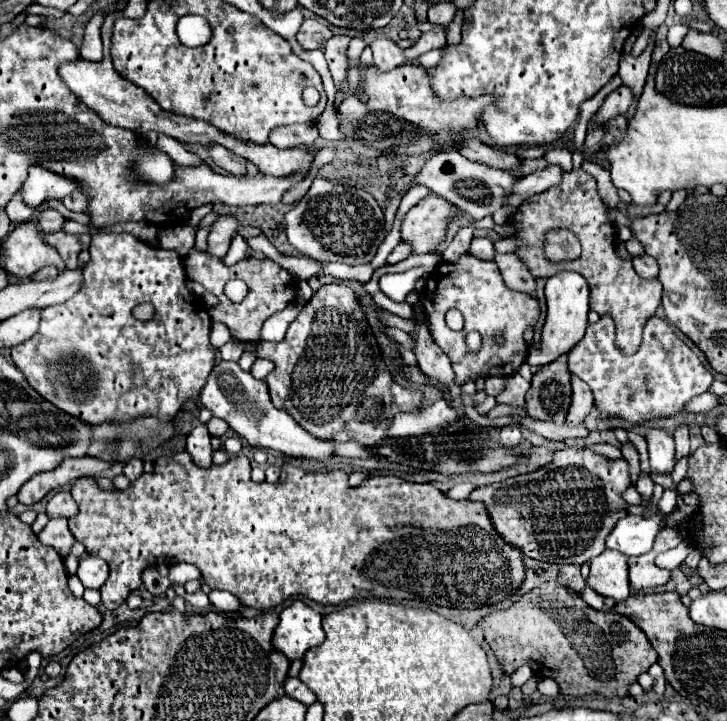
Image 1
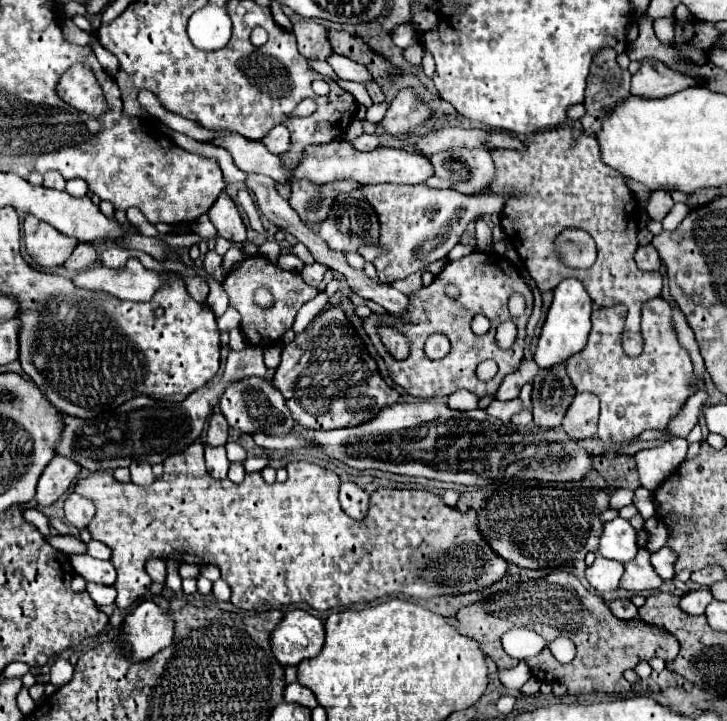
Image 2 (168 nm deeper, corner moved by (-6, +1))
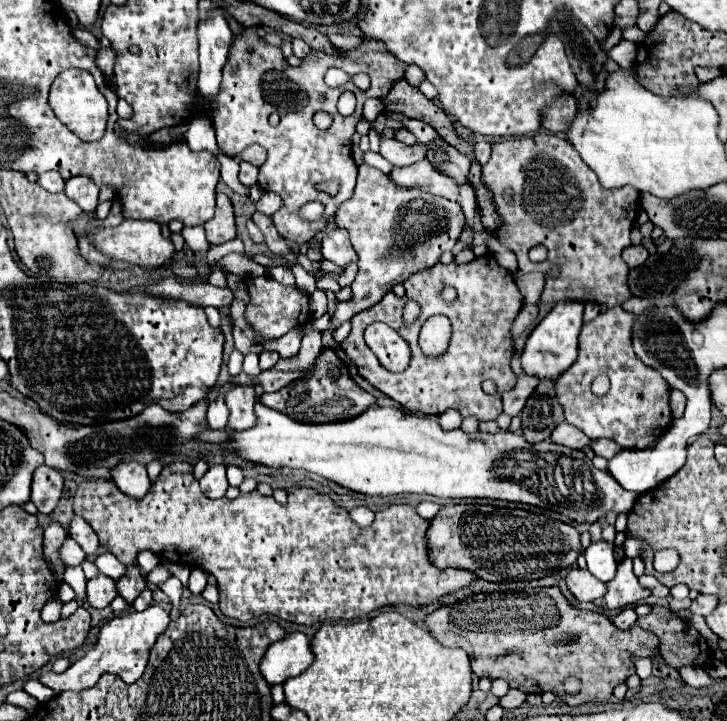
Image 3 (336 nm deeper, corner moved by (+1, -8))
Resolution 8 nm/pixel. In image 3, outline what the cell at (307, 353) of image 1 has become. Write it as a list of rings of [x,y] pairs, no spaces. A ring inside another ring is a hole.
[[[323,348],[317,356],[313,370],[307,370],[305,376],[293,380],[291,384],[287,384],[285,388],[273,394],[263,394],[261,402],[277,412],[287,414],[297,422],[307,422],[307,424],[329,424],[329,422],[351,420],[377,404],[373,394],[361,390],[353,382],[347,366],[341,362],[341,358],[333,348]]]

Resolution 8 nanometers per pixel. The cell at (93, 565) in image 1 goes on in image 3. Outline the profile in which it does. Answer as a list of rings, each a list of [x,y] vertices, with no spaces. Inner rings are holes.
[[[97,574],[95,578],[87,580],[87,600],[93,608],[105,608],[111,604],[111,600],[117,596],[115,580],[109,576]]]

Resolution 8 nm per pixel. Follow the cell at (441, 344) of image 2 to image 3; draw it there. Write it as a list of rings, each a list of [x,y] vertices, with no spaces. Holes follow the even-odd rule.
[[[431,316],[423,326],[419,334],[419,346],[425,356],[443,356],[449,348],[451,338],[451,324],[447,316]]]

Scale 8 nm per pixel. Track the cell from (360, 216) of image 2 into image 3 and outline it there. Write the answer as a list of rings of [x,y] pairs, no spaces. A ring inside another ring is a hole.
[[[335,226],[325,234],[325,238],[321,240],[321,248],[323,248],[323,256],[335,262],[337,266],[347,266],[349,262],[357,260],[357,254],[349,242],[349,232],[339,226]]]

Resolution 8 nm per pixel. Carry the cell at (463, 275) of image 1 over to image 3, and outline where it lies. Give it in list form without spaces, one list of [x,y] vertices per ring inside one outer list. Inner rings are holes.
[[[485,254],[481,258],[475,258],[459,266],[453,262],[435,264],[435,268],[427,272],[417,272],[405,282],[405,298],[387,292],[387,296],[383,296],[379,304],[351,318],[353,324],[351,334],[341,342],[341,346],[349,354],[349,358],[357,364],[359,374],[365,380],[369,380],[377,390],[397,400],[407,410],[417,410],[423,414],[441,414],[447,408],[455,408],[463,416],[477,416],[479,420],[495,420],[503,412],[501,394],[515,386],[515,374],[511,370],[513,340],[509,330],[511,322],[515,320],[515,316],[523,306],[523,296],[515,284],[513,274],[503,266],[499,266],[491,254]],[[445,284],[457,290],[457,300],[453,304],[445,304],[439,298],[439,292]],[[405,298],[417,300],[423,308],[421,316],[411,326],[405,326],[401,320]],[[433,314],[445,314],[453,326],[453,338],[449,350],[441,358],[425,358],[423,352],[419,350],[419,328]],[[371,322],[385,322],[387,326],[397,330],[403,340],[407,340],[407,344],[411,346],[411,364],[405,372],[391,374],[389,370],[381,368],[375,354],[367,348],[363,340],[363,330]],[[483,380],[493,380],[497,384],[497,392],[485,394],[481,390]]]

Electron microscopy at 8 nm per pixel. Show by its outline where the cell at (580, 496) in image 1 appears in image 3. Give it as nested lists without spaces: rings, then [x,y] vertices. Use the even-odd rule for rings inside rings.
[[[491,504],[443,506],[427,530],[429,560],[439,568],[457,566],[489,582],[539,580],[569,568],[583,554],[581,534],[567,522],[543,520],[525,508],[499,508]]]

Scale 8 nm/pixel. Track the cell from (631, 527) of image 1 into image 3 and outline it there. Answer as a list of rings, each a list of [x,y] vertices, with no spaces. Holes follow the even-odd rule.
[[[599,540],[593,542],[587,550],[585,550],[585,558],[587,558],[587,570],[597,576],[603,582],[609,582],[615,572],[617,572],[617,560],[615,560],[615,552],[613,552],[613,544]]]

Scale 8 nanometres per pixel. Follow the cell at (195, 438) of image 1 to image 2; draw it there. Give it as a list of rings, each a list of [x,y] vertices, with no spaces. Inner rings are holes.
[[[206,445],[206,467],[214,479],[226,479],[226,473],[230,467],[230,461],[226,457],[226,449]]]

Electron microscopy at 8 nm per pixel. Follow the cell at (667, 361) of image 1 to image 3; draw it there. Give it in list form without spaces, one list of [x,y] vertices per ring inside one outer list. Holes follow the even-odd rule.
[[[615,306],[583,324],[579,334],[579,356],[573,366],[557,378],[555,388],[565,410],[565,420],[583,430],[591,440],[611,438],[621,448],[647,448],[655,438],[655,430],[659,438],[669,426],[671,386],[655,368],[645,366],[633,352],[633,322],[635,314]],[[599,374],[607,374],[611,380],[611,388],[603,398],[595,398],[591,392],[591,382]]]

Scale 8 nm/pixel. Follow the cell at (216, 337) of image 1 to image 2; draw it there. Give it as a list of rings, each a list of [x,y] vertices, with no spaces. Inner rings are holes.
[[[238,329],[230,331],[230,349],[232,351],[242,351],[246,347],[250,347],[250,343],[246,343],[246,337],[242,335],[242,331],[238,331]]]

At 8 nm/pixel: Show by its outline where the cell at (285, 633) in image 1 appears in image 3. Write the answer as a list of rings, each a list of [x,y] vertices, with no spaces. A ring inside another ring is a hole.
[[[287,632],[285,638],[267,648],[261,660],[261,672],[263,678],[273,686],[285,682],[287,678],[299,676],[313,660],[315,654],[309,638],[303,632]]]

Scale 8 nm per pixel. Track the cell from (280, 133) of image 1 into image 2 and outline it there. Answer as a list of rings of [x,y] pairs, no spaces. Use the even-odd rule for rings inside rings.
[[[276,125],[264,139],[262,139],[264,147],[274,153],[274,155],[280,155],[284,153],[288,147],[290,147],[290,133],[284,125]]]

